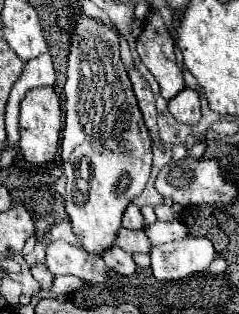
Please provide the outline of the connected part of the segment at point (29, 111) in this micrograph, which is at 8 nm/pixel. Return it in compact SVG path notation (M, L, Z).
M39 87L27 91L25 99L21 101L21 155L27 163L33 165L45 165L55 159L57 147L59 147L59 135L61 135L61 107L55 91L51 87Z

